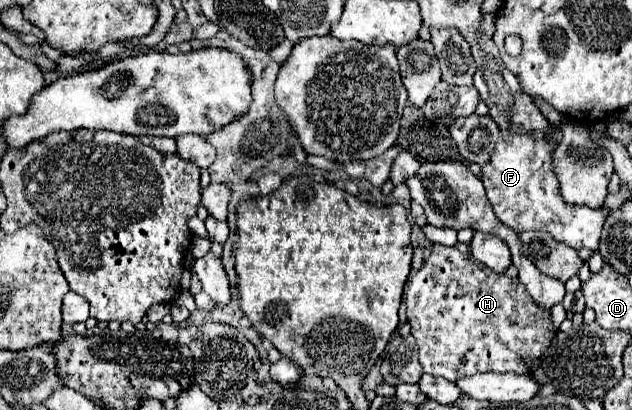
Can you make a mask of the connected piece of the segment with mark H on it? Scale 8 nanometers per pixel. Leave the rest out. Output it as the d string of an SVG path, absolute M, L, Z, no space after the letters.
M439 243L433 245L433 251L423 267L411 277L411 283L405 291L405 303L411 335L419 347L419 361L423 371L429 375L445 377L449 381L485 371L527 373L531 363L551 345L555 337L549 311L531 301L519 279L511 279L505 273L495 273L485 265L479 265L469 253L461 253L457 247Z

